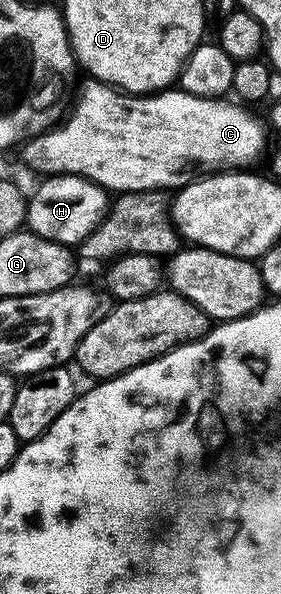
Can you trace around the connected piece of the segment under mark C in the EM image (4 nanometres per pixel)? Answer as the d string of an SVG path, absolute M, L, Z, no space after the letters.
M95 81L89 82L89 87L85 89L84 96L80 99L80 104L72 111L72 116L64 124L53 126L51 129L27 140L23 144L24 163L32 171L41 171L41 176L51 177L53 175L80 175L83 179L91 179L92 182L112 193L123 193L126 191L155 191L157 189L179 189L185 183L193 182L197 177L203 177L213 173L232 173L237 169L248 169L252 162L264 151L264 127L251 115L247 106L239 102L223 99L203 99L187 95L179 89L165 89L159 93L150 95L129 95L121 93L115 87L109 87Z

